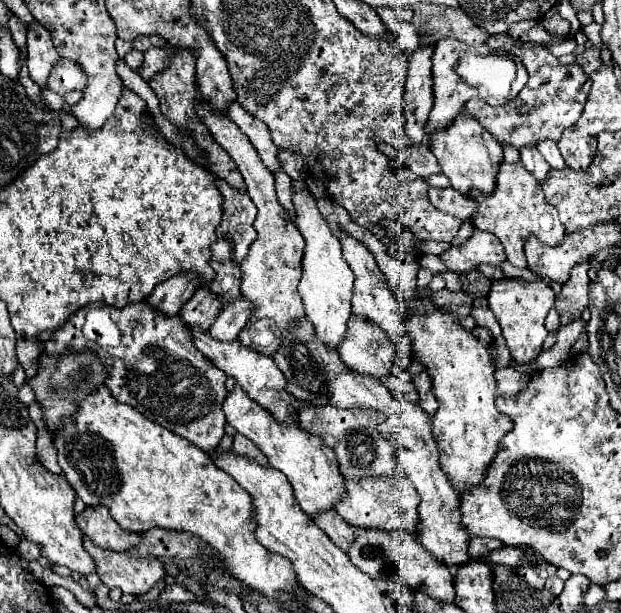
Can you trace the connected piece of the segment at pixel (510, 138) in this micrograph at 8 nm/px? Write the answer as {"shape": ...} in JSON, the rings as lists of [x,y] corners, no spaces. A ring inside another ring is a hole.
{"shape":[[[496,35],[496,49],[505,52],[519,50],[518,56],[525,66],[529,79],[527,86],[517,94],[517,98],[505,106],[489,106],[487,102],[469,100],[463,112],[471,114],[487,128],[495,140],[501,144],[513,144],[515,148],[521,146],[535,146],[541,140],[559,140],[563,130],[573,126],[585,106],[591,78],[577,66],[577,64],[559,64],[559,60],[539,44],[523,43],[513,40],[508,35]]]}

